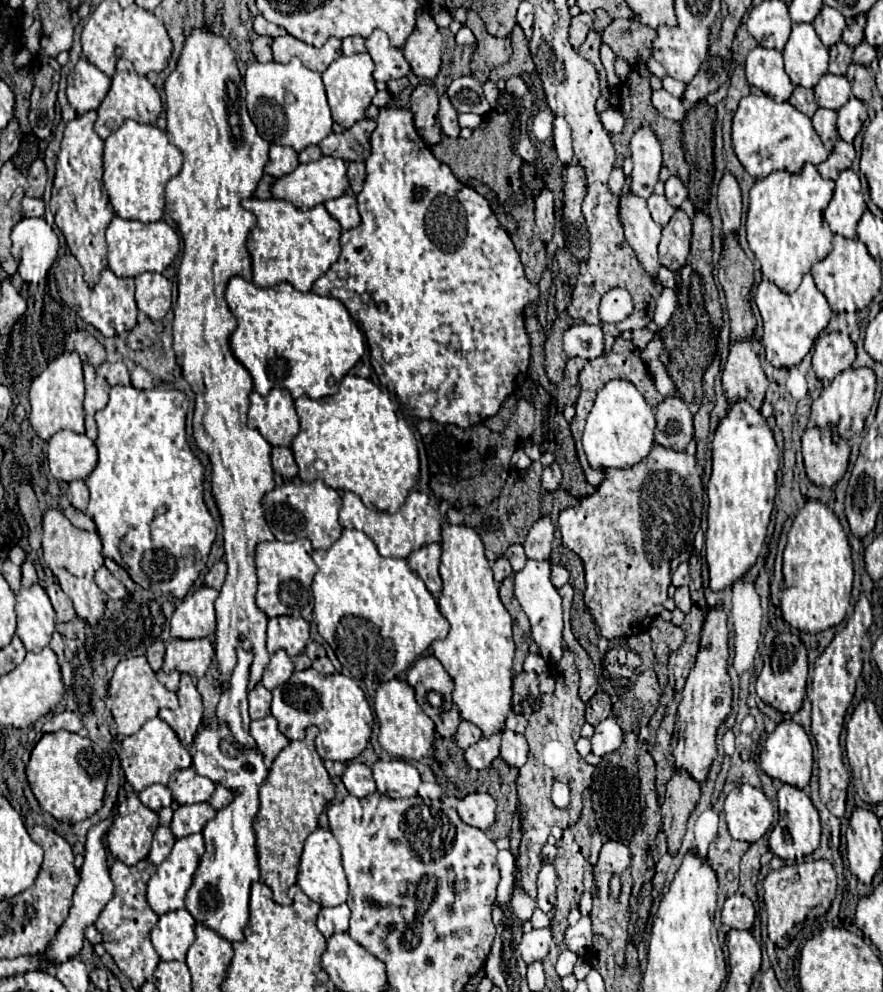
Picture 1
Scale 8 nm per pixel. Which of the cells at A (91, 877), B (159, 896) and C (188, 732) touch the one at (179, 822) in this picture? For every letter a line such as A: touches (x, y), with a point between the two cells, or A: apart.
A: apart
B: touches (189, 834)
C: apart

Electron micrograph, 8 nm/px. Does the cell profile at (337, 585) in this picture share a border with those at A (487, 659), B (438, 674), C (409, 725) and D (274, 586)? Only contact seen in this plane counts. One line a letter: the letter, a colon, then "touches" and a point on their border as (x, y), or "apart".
A: touches (447, 622)
B: touches (413, 661)
C: touches (386, 680)
D: touches (311, 584)

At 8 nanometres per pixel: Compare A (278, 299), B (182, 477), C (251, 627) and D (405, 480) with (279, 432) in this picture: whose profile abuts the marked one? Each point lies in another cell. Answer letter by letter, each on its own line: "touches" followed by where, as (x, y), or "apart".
A: touches (274, 388)
B: apart
C: touches (255, 428)
D: touches (299, 422)

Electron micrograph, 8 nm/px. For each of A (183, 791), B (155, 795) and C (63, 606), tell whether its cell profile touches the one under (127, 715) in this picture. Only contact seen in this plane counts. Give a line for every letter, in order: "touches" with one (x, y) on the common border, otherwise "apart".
A: apart
B: apart
C: apart

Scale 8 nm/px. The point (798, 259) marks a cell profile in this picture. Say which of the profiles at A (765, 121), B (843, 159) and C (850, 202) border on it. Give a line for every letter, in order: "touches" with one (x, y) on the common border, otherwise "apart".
A: touches (787, 169)
B: touches (823, 176)
C: touches (825, 209)

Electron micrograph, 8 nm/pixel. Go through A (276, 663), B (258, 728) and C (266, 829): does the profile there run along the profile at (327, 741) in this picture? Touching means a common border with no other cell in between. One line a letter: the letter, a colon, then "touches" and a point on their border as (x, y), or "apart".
A: touches (283, 683)
B: touches (278, 728)
C: touches (314, 740)

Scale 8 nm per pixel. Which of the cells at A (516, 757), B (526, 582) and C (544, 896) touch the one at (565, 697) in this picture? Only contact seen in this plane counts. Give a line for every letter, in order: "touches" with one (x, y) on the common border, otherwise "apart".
A: touches (528, 750)
B: touches (560, 660)
C: touches (536, 879)

